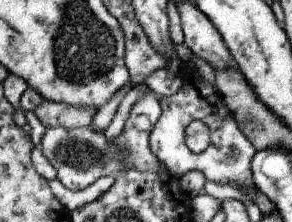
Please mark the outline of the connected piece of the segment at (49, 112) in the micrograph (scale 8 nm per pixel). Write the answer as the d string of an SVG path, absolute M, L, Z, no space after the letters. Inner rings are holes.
M46 100L34 113L46 129L52 127L77 129L92 126L97 110L92 107L79 107Z

